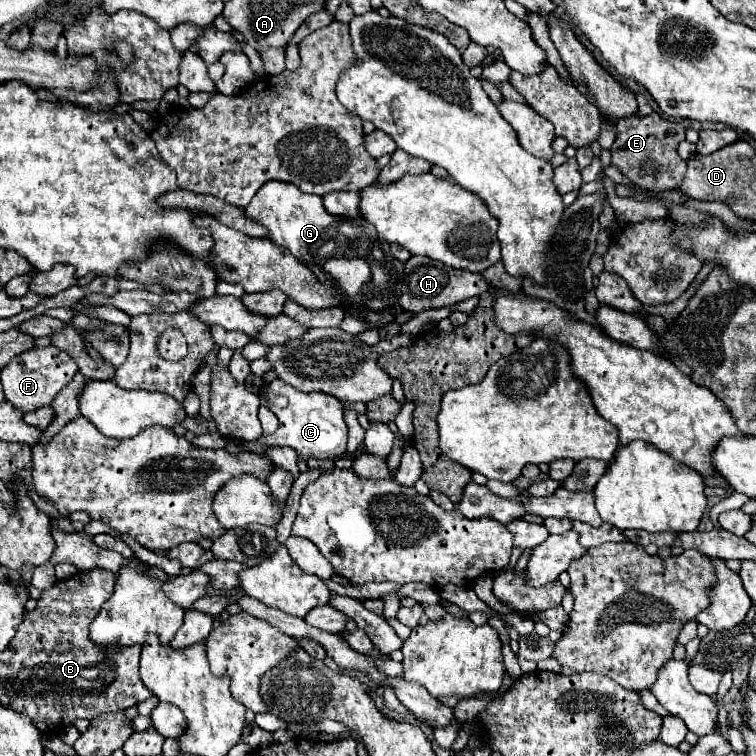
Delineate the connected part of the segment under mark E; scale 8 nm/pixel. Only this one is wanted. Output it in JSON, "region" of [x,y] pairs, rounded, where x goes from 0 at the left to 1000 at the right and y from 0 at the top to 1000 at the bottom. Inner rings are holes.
{"region":[[[862,148],[857,153],[823,156],[815,164],[815,185],[810,190],[810,217],[831,233],[849,251],[876,257],[894,251],[907,230],[907,214],[897,206],[897,190],[905,185],[907,169],[902,164],[886,161],[873,151]]]}

